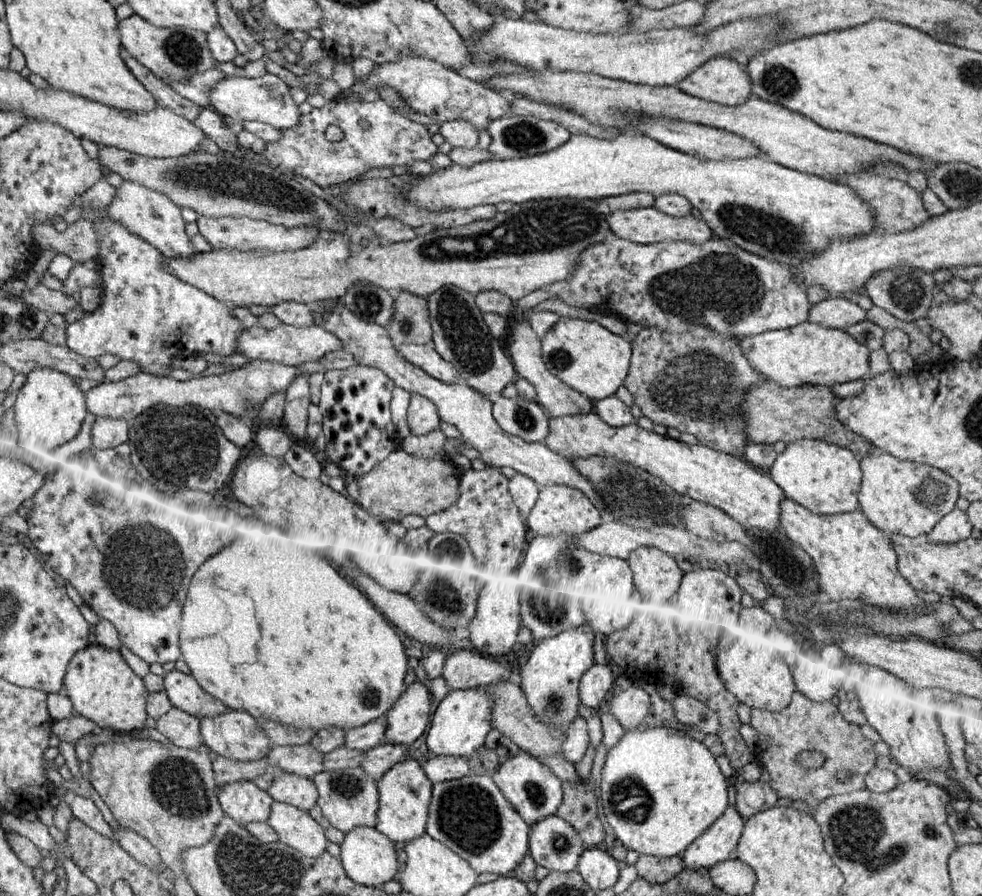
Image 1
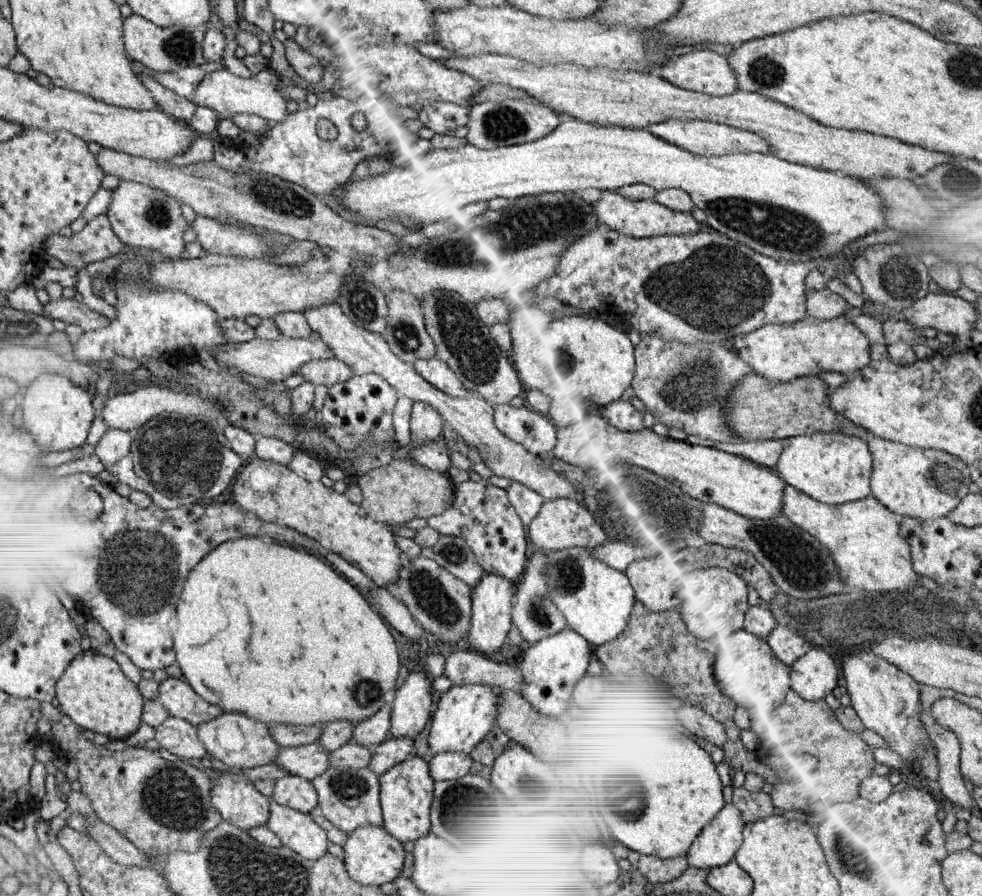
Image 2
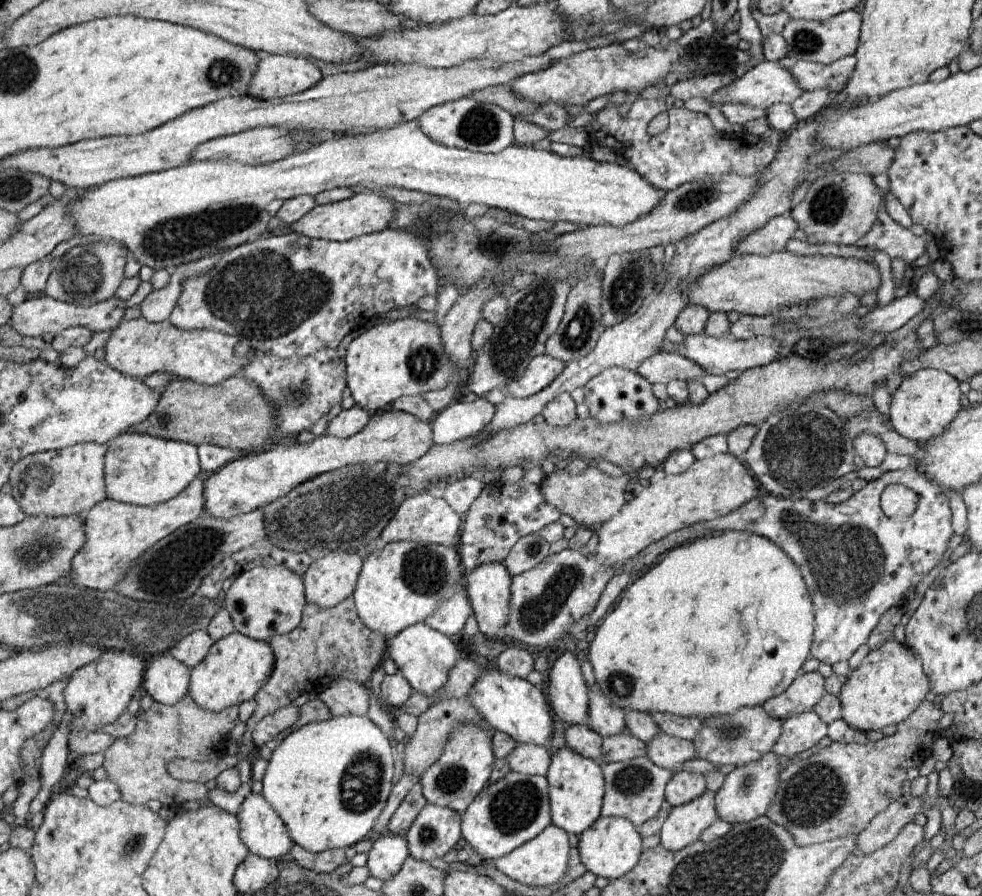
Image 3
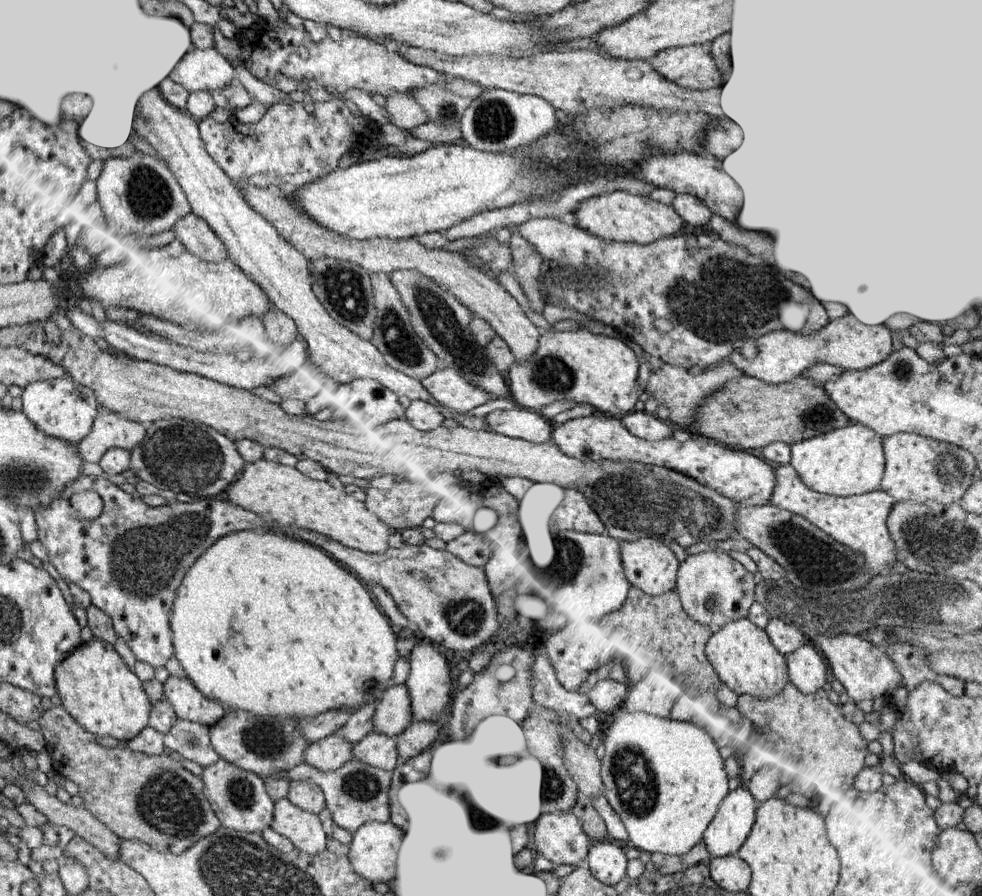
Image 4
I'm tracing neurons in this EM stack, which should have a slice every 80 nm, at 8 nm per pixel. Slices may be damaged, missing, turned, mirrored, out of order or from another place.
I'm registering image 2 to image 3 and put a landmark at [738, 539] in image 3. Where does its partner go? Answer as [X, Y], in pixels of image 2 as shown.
[246, 543]

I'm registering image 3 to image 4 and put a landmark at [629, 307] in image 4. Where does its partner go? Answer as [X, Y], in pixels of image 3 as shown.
[355, 298]

